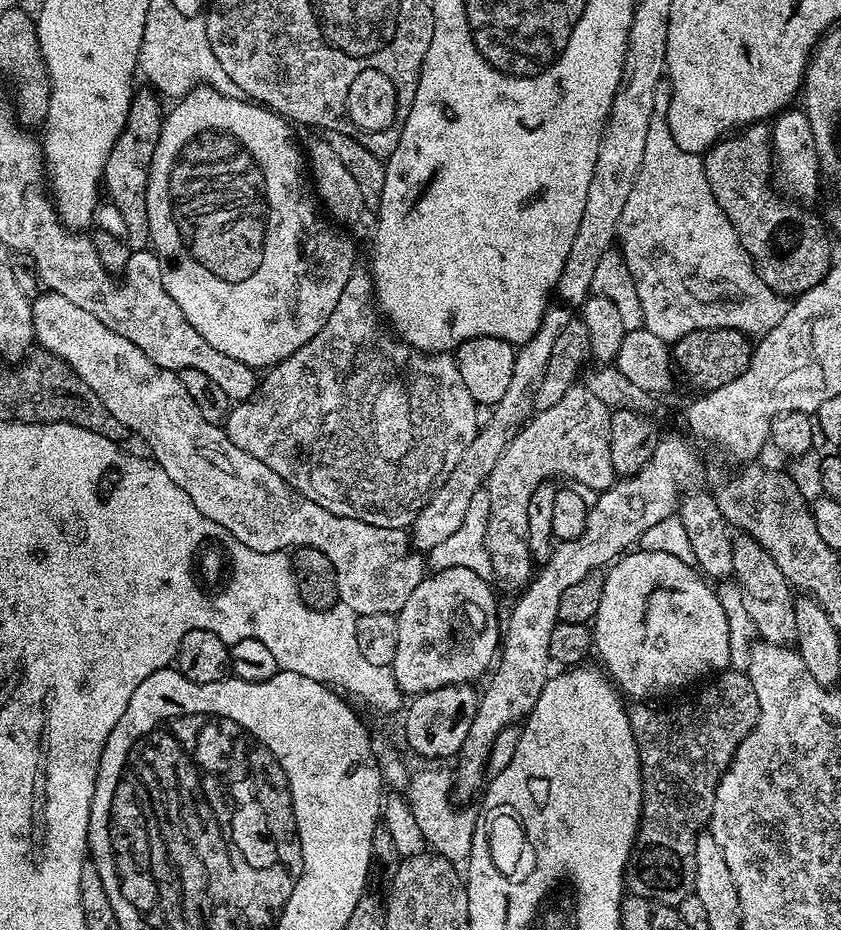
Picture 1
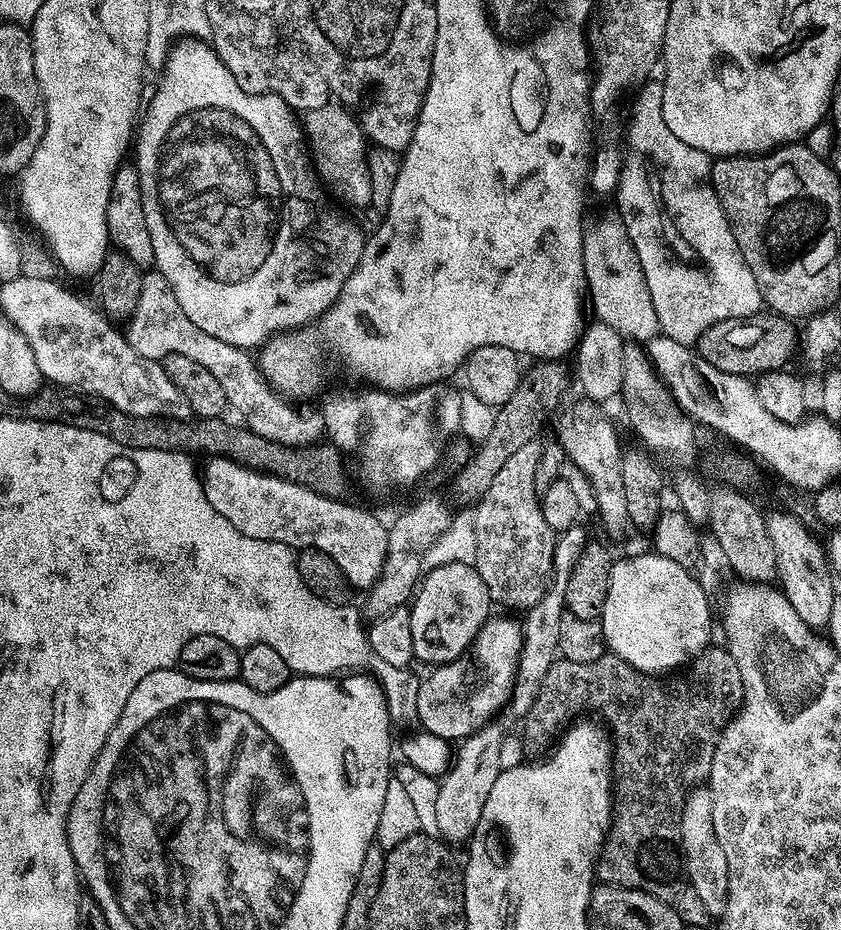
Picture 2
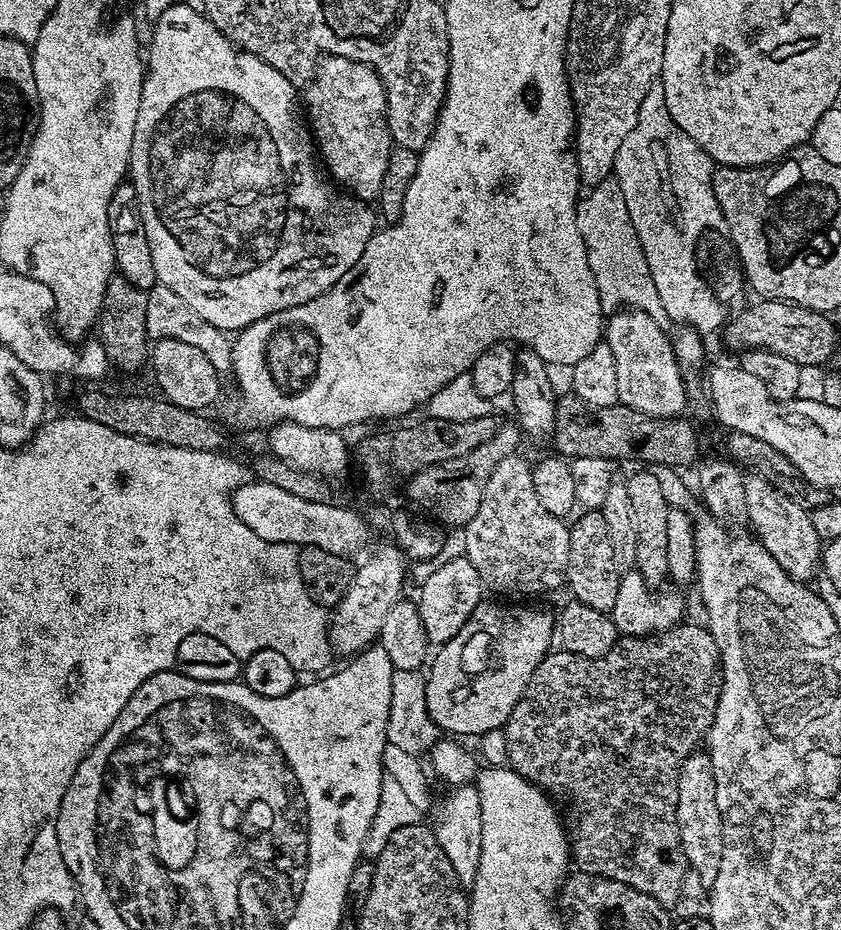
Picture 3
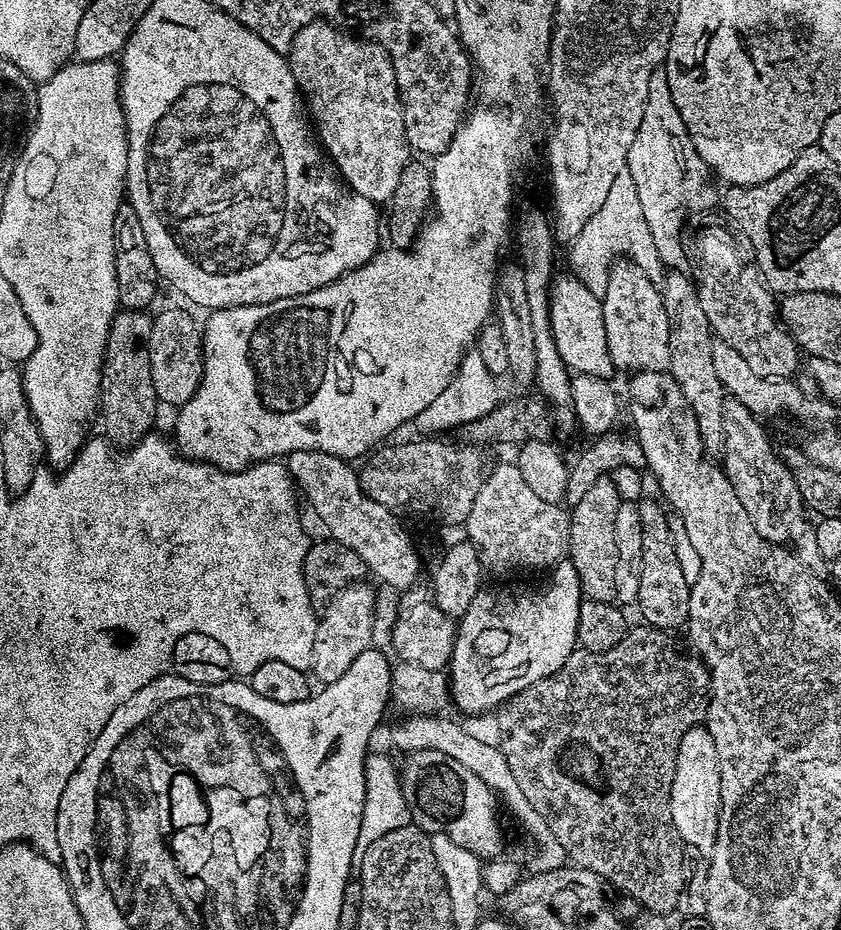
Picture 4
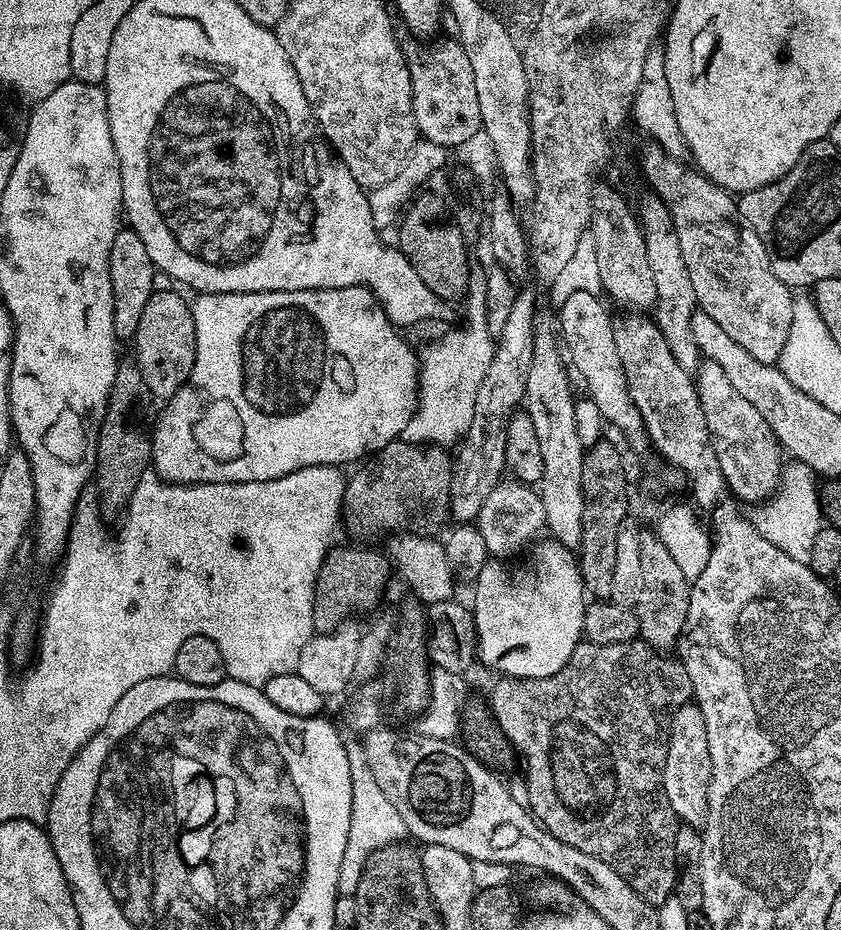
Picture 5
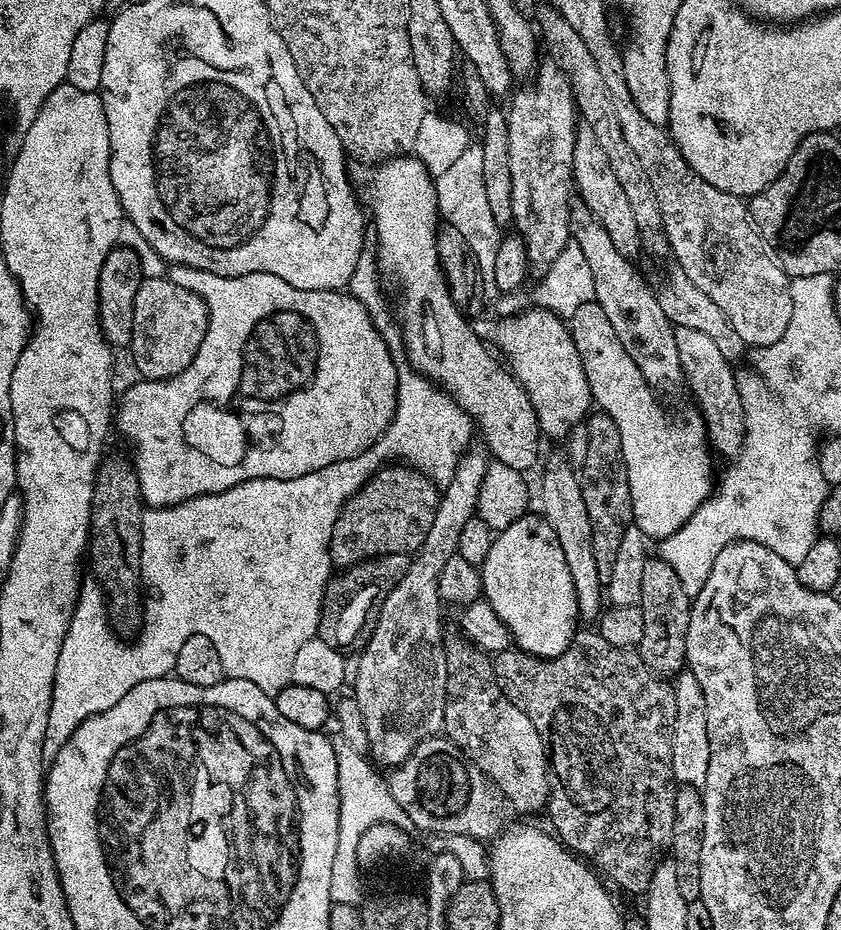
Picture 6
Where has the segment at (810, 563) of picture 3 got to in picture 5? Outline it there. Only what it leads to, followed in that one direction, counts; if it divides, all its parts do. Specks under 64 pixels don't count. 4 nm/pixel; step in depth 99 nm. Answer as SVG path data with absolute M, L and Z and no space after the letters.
M701 359L694 373L698 402L702 402L702 414L706 414L706 426L718 454L718 466L724 475L727 491L737 501L759 506L773 495L780 486L782 471L782 449L776 435L766 426L766 418L758 414L758 409L746 402L742 394L726 379L722 366L713 360Z

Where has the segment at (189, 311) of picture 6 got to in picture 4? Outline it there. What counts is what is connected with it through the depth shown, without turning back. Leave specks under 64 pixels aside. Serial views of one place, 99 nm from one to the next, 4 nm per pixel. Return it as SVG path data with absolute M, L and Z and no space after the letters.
M168 308L165 312L155 313L150 326L150 378L154 378L154 390L161 405L185 404L194 398L194 390L202 382L204 369L204 337L201 325L188 312L180 308Z

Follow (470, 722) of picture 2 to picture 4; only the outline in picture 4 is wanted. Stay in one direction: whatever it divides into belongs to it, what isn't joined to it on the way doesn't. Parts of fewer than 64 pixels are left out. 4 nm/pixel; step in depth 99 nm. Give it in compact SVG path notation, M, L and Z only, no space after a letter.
M564 558L547 575L548 581L537 588L481 587L480 592L474 594L474 602L470 602L463 616L459 617L446 675L450 681L451 703L457 704L464 711L462 713L468 716L491 713L518 694L518 690L526 690L526 686L557 672L566 658L576 651L576 630L582 601L578 572L574 570L572 561Z

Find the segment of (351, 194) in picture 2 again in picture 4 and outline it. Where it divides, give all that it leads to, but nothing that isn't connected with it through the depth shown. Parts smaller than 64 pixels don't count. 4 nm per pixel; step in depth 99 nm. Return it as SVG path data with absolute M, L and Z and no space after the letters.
M317 18L302 30L298 30L286 59L292 65L296 87L311 119L317 120L314 128L318 139L344 183L362 194L362 198L373 200L377 206L391 200L402 170L410 163L410 149L402 122L398 82L387 50L380 44L373 44L371 40L349 34L337 25Z

